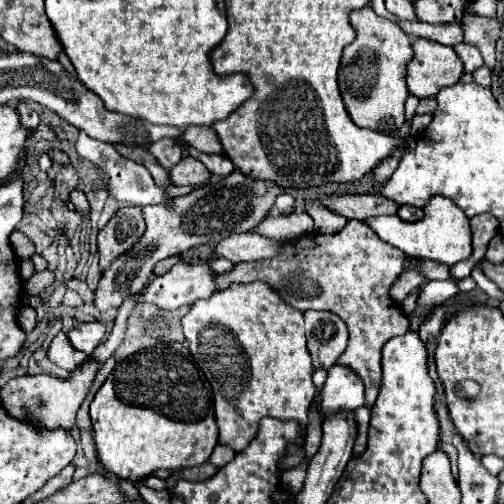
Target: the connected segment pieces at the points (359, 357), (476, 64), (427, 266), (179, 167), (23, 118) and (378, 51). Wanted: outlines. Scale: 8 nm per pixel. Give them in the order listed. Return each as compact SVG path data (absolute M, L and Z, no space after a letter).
M350 220L336 234L310 232L298 240L284 242L274 258L234 264L230 272L216 274L214 282L218 290L224 290L232 284L260 280L274 288L292 308L300 312L330 310L338 314L350 332L348 346L338 358L338 364L352 368L362 378L366 386L366 406L372 406L382 380L382 346L390 338L406 334L406 316L388 296L388 288L400 276L404 264L404 252L382 242L366 224Z
M466 42L456 44L456 46L454 46L454 52L456 52L458 58L462 60L462 64L464 64L464 72L466 72L466 74L472 74L476 68L480 68L480 66L484 64L480 52L478 52L476 48L472 48L470 44L466 44Z
M418 260L418 270L428 278L432 280L446 280L448 278L448 272L450 268L446 264L440 264L440 262L432 262L432 260Z
M192 156L182 158L170 170L170 182L174 186L196 186L196 184L202 184L210 178L212 178L212 174L206 170L206 166L200 160L192 158Z
M18 104L18 114L20 114L20 126L24 126L24 128L28 128L30 132L34 132L36 130L36 126L38 126L38 114L36 114L36 110L32 110L30 106L26 106L26 104Z
M368 6L354 10L350 14L350 24L356 28L356 40L344 48L338 72L338 86L344 106L356 126L372 128L392 136L402 128L406 120L406 64L412 58L412 42L396 22L376 16L376 12L372 12Z

